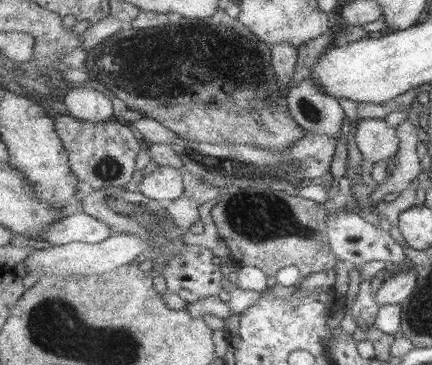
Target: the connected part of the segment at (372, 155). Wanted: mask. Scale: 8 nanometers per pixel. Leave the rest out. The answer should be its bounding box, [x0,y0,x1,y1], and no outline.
[355,118,401,166]

